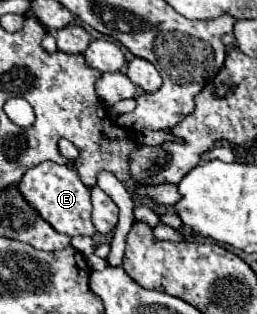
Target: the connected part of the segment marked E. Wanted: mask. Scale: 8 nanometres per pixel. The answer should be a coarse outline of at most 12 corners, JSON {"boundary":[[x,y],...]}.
{"boundary":[[43,161],[19,183],[69,237],[93,237],[89,189],[73,167]]}

